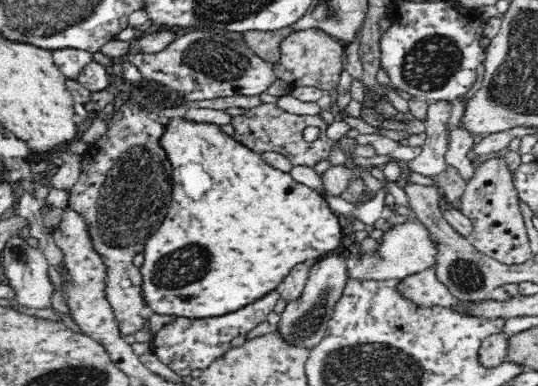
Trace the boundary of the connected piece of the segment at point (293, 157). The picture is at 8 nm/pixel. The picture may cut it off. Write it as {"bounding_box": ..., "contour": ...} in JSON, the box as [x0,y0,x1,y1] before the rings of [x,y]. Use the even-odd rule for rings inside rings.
{"bounding_box":[230,102,334,167],"contour":[[[262,102],[259,107],[248,109],[243,115],[235,115],[232,117],[233,135],[230,135],[235,141],[242,143],[257,154],[264,152],[279,153],[293,164],[293,166],[315,167],[319,161],[327,161],[331,154],[334,143],[327,137],[325,131],[329,124],[316,115],[296,115],[283,110],[281,107],[272,103]],[[307,127],[319,127],[320,134],[313,142],[307,142],[303,138],[303,130]]]}

